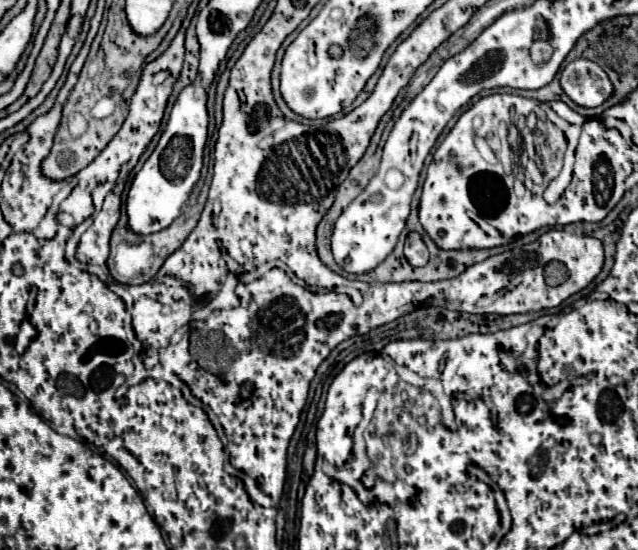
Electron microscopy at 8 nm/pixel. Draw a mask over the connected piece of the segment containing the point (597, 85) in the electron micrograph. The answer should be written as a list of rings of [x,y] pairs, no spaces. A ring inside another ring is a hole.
[[[589,59],[571,61],[561,71],[561,87],[581,107],[599,107],[615,93],[609,75]]]

